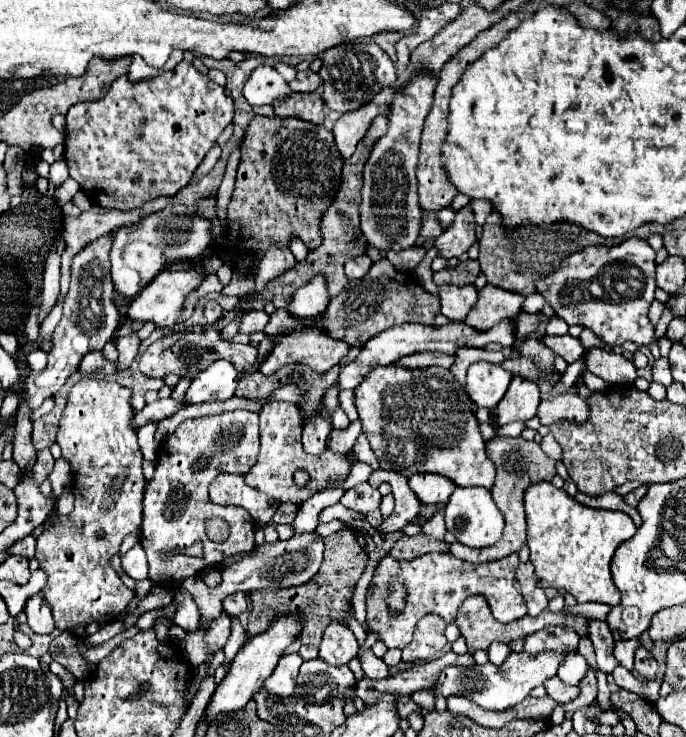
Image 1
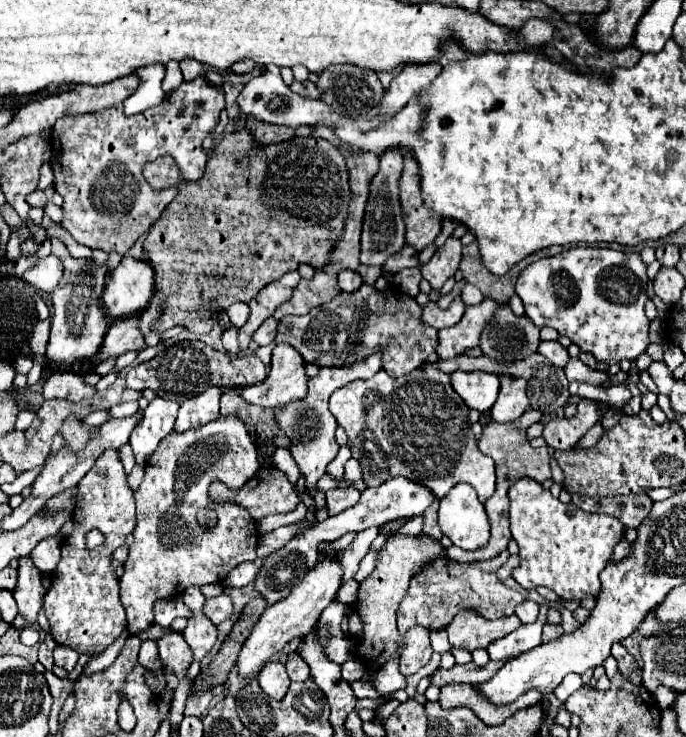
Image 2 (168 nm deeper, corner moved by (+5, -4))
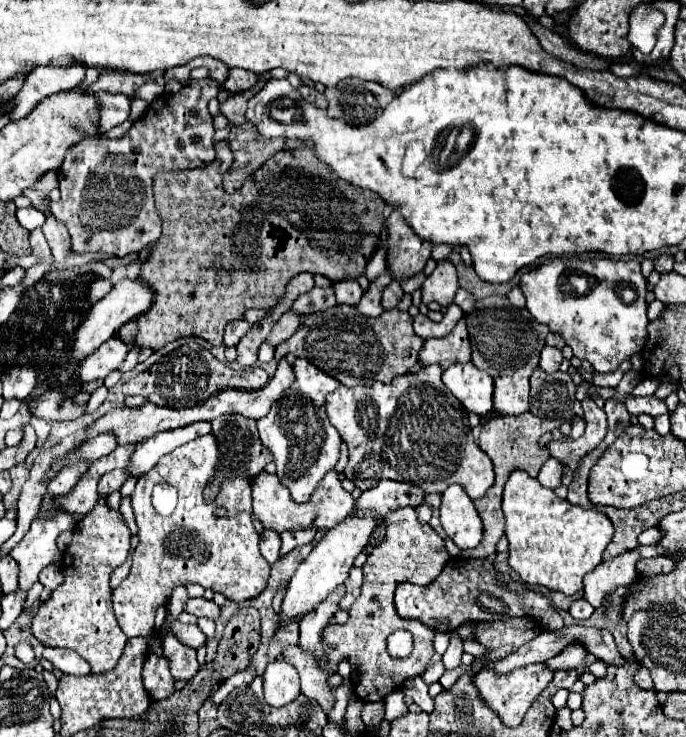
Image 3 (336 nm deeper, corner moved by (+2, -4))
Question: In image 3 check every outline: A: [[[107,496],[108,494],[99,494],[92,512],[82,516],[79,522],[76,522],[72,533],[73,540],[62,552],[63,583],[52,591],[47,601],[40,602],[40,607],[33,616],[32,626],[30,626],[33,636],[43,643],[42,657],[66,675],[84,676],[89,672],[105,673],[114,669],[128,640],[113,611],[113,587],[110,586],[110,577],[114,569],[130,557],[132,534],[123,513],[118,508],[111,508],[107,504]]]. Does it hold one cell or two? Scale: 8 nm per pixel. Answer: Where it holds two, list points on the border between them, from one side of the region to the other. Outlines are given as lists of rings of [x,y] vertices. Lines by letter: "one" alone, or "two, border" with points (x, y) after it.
A: two, border (44, 646), (71, 648), (89, 665), (90, 671)

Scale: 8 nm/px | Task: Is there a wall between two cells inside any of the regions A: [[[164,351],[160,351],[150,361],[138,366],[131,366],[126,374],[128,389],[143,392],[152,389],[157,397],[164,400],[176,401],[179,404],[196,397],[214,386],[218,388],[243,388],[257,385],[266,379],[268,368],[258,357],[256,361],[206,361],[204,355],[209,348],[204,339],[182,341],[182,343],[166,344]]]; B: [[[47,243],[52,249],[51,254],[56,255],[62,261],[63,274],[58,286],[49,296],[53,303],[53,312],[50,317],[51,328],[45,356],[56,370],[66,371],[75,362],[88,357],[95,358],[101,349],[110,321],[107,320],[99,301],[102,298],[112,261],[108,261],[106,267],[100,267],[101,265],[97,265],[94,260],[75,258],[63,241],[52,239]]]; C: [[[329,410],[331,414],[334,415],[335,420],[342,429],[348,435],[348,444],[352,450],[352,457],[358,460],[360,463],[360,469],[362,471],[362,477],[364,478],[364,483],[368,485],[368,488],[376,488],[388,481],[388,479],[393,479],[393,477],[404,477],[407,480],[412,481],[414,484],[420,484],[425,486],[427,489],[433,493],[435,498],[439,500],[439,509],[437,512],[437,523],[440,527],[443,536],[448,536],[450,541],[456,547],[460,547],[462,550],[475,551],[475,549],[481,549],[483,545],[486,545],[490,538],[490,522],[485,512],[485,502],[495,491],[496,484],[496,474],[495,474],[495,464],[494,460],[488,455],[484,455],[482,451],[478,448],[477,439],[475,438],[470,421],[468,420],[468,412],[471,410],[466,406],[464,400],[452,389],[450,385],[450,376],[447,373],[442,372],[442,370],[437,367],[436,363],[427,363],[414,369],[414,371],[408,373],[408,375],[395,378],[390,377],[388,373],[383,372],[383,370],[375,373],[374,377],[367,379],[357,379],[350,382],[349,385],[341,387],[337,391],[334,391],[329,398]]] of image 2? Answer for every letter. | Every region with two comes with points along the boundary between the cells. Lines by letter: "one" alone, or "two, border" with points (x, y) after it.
A: one
B: one
C: two, border (439, 500), (458, 482), (466, 482), (484, 504)

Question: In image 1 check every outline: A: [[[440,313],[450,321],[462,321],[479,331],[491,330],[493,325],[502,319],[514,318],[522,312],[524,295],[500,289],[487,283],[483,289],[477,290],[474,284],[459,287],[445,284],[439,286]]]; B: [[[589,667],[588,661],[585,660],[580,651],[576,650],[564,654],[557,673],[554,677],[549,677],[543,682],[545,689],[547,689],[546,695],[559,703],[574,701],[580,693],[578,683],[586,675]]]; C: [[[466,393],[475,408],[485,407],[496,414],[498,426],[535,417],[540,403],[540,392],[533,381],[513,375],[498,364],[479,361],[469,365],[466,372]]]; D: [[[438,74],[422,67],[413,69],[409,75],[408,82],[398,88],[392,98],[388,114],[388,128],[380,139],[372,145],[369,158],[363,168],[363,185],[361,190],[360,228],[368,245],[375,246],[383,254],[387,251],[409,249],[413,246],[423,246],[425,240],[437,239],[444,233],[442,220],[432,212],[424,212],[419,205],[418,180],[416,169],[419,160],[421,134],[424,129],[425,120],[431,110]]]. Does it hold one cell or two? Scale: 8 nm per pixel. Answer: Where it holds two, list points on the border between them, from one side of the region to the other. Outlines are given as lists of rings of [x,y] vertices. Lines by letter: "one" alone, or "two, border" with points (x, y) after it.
A: two, border (478, 290), (474, 305), (466, 314), (464, 321)
B: two, border (555, 674), (564, 682), (577, 686)
C: two, border (514, 376), (504, 393), (493, 410)
D: two, border (425, 213), (422, 217), (421, 232), (414, 243), (415, 245)

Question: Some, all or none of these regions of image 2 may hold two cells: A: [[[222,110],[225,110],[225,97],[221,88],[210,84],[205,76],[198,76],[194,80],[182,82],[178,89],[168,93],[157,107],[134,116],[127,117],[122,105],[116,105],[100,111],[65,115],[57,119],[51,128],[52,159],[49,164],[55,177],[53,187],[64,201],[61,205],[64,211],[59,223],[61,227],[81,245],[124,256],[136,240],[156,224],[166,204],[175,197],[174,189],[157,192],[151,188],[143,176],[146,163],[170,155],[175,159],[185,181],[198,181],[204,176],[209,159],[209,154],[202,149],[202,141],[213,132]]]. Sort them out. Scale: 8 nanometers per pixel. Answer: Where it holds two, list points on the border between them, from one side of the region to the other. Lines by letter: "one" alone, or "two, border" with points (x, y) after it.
A: one

